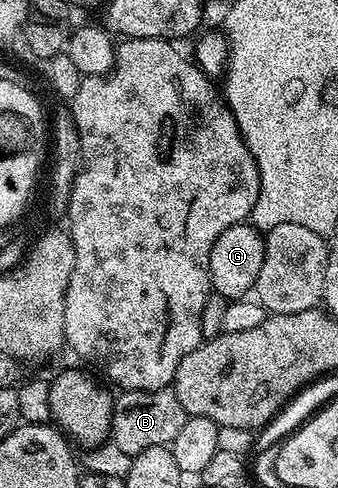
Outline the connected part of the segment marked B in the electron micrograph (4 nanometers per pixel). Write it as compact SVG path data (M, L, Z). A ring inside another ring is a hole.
M171 387L137 392L124 390L119 395L112 406L110 440L122 450L122 454L130 457L142 454L142 450L150 450L150 446L170 446L189 418Z

